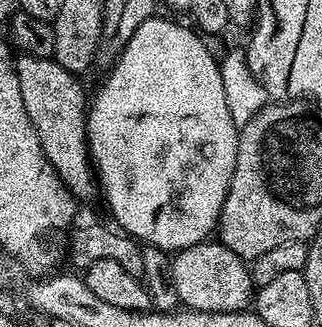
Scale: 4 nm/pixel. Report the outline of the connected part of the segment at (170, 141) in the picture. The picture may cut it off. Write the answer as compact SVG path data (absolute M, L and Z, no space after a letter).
M153 17L147 19L145 23L138 26L136 32L134 32L133 36L130 37L127 44L125 44L124 48L119 51L119 54L115 56L114 61L116 64L112 67L112 72L109 73L108 76L104 79L104 84L101 85L100 88L96 91L96 96L91 96L90 106L87 108L86 114L88 116L88 149L92 157L92 162L96 168L96 173L98 176L98 187L102 192L102 199L104 195L104 199L108 202L108 211L112 214L111 222L115 224L117 228L123 234L132 236L133 239L139 241L141 244L150 245L157 247L158 249L167 252L167 253L175 253L177 251L181 251L182 249L186 249L190 245L198 245L199 243L205 242L209 238L208 235L217 230L220 214L222 213L222 205L226 201L226 193L230 189L230 177L234 177L234 165L236 164L236 140L238 138L238 129L234 125L234 117L230 117L230 109L226 106L226 89L222 89L222 73L220 72L220 65L217 59L217 56L212 56L210 52L208 52L208 47L203 43L205 40L201 38L199 34L191 26L183 27L180 23L171 23L168 19L160 19L161 17Z

